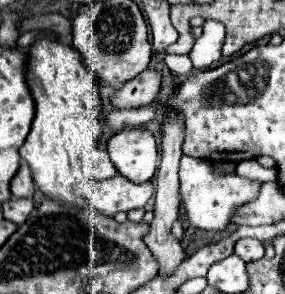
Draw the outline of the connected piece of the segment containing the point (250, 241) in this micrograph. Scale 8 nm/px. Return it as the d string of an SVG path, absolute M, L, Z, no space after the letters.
M242 238L236 242L236 254L244 262L260 260L260 258L264 258L264 244L260 240L254 240L254 238Z

